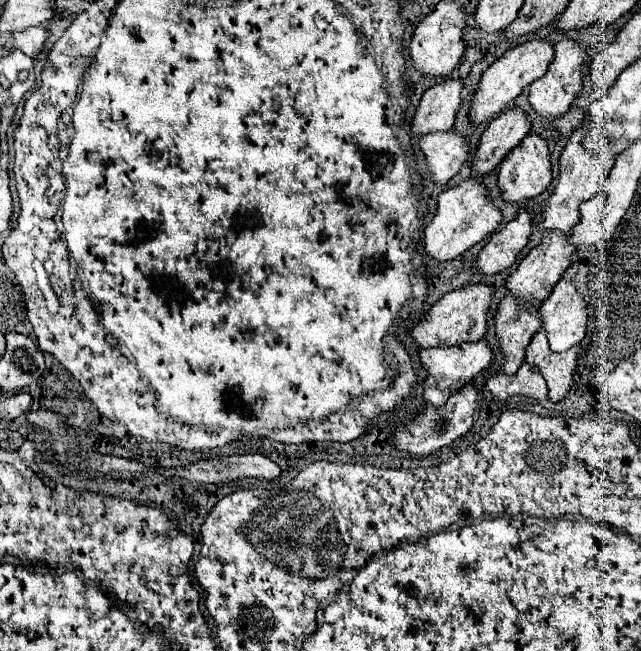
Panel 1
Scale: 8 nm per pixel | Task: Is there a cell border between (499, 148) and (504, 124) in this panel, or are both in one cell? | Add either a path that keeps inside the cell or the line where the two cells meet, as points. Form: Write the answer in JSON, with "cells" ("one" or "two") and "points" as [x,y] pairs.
{"cells":"one","points":[[503,136]]}

